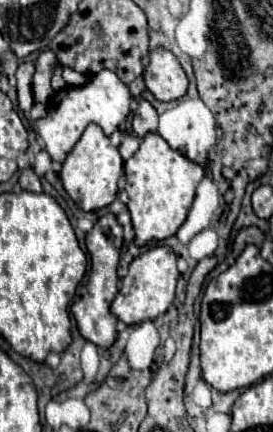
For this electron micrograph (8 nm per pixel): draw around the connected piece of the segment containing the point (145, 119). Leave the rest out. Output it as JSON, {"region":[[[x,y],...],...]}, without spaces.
{"region":[[[140,99],[138,107],[134,111],[134,121],[132,121],[132,129],[136,133],[136,137],[146,137],[148,133],[154,133],[158,129],[158,115],[156,109],[146,101]]]}

